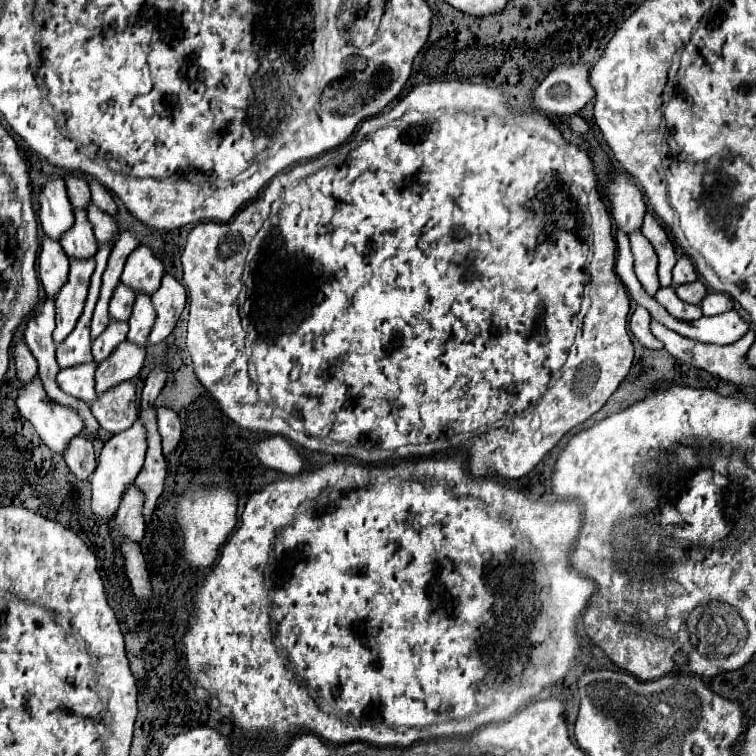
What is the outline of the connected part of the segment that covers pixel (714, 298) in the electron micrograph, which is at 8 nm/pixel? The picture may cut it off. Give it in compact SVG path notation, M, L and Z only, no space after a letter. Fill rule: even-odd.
M710 292L704 300L702 300L702 312L704 316L716 316L716 314L724 314L728 310L734 308L734 302L728 294L720 294L720 292Z

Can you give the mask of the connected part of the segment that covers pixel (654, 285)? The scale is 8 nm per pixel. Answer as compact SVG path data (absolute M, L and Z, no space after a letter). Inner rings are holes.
M630 232L630 244L632 244L632 254L634 254L634 268L636 268L636 276L642 282L644 290L654 296L656 290L660 288L658 284L658 274L656 274L656 266L658 266L658 256L654 252L654 246L646 240L646 236L642 232Z

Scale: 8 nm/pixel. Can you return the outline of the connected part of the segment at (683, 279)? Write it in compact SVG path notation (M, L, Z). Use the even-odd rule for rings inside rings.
M682 256L682 258L676 262L672 274L674 274L674 284L676 284L676 286L694 282L694 280L698 278L696 268L694 268L694 264L692 264L692 260L690 260L688 256Z

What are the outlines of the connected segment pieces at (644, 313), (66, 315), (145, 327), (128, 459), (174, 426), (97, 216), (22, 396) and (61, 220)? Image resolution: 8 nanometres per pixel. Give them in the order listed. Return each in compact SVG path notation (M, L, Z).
M638 306L638 308L634 310L634 314L630 316L630 330L632 330L634 338L636 338L642 346L646 346L646 348L650 348L650 350L660 350L662 344L660 344L660 340L656 340L656 336L650 332L648 324L650 324L648 310Z
M70 258L70 274L66 284L56 294L56 330L54 344L60 344L72 330L82 314L88 294L90 276L94 272L94 258Z
M136 292L136 302L134 302L134 308L132 308L132 316L128 320L128 324L130 324L128 340L144 346L148 332L154 324L154 318L156 318L156 314L154 314L154 306L150 302L150 296L144 294L144 292Z
M140 418L128 430L114 434L104 444L104 448L100 452L100 458L98 458L96 472L90 478L90 482L92 482L92 510L94 510L96 516L100 516L104 520L108 520L108 516L114 516L124 488L136 480L136 476L138 476L138 472L144 464L146 448L148 448L146 428L144 428L144 422Z
M164 406L156 408L156 418L158 418L158 432L162 436L162 452L166 456L178 446L178 442L182 438L180 418L178 418L178 414L174 410L164 408Z
M90 202L86 212L88 212L88 220L90 220L92 228L94 228L94 236L96 236L98 244L106 244L106 242L110 242L118 234L116 220L110 214L102 212L96 204Z
M36 376L32 382L28 384L22 384L18 388L18 398L16 398L16 406L18 406L18 412L22 418L26 418L38 432L40 440L52 450L52 452L58 452L62 454L62 450L66 448L68 440L72 440L72 436L80 434L84 430L84 420L80 418L80 414L70 408L70 406L62 406L62 404L54 404L48 396L46 396L46 390L42 386L42 380Z
M50 178L38 192L38 218L44 234L52 240L60 240L60 232L72 226L72 204L66 196L66 186L62 178Z

